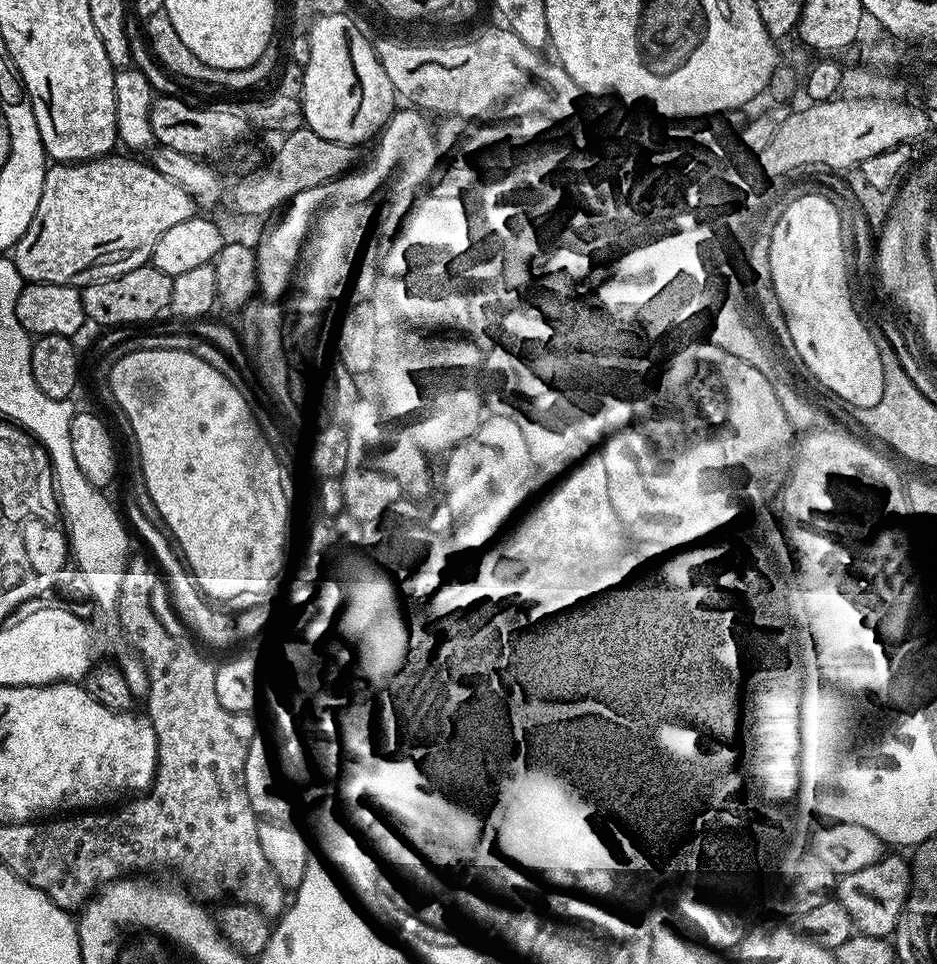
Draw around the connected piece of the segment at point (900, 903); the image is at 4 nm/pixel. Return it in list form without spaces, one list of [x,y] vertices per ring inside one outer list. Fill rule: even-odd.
[[[885,855],[874,866],[866,870],[854,870],[839,877],[834,889],[835,899],[846,906],[853,925],[861,933],[870,936],[888,938],[895,933],[900,917],[904,915],[904,903],[908,900],[908,891],[912,889],[912,870],[907,859],[900,856]]]

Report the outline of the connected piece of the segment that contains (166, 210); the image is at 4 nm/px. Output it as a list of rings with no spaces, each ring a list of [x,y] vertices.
[[[116,155],[98,156],[92,160],[81,160],[79,162],[56,162],[45,171],[44,181],[42,182],[42,198],[38,198],[36,213],[32,215],[32,221],[26,230],[26,234],[22,234],[22,238],[10,250],[12,265],[18,270],[21,281],[29,284],[71,284],[83,286],[85,284],[93,284],[98,278],[109,280],[111,276],[126,274],[126,270],[145,267],[151,257],[154,241],[172,225],[188,221],[190,217],[197,215],[198,205],[196,201],[192,199],[186,190],[183,190],[182,186],[171,182],[165,175],[159,174],[156,168],[153,168],[152,165],[145,161],[142,163],[138,161],[140,159],[131,155],[128,155],[129,157]]]

